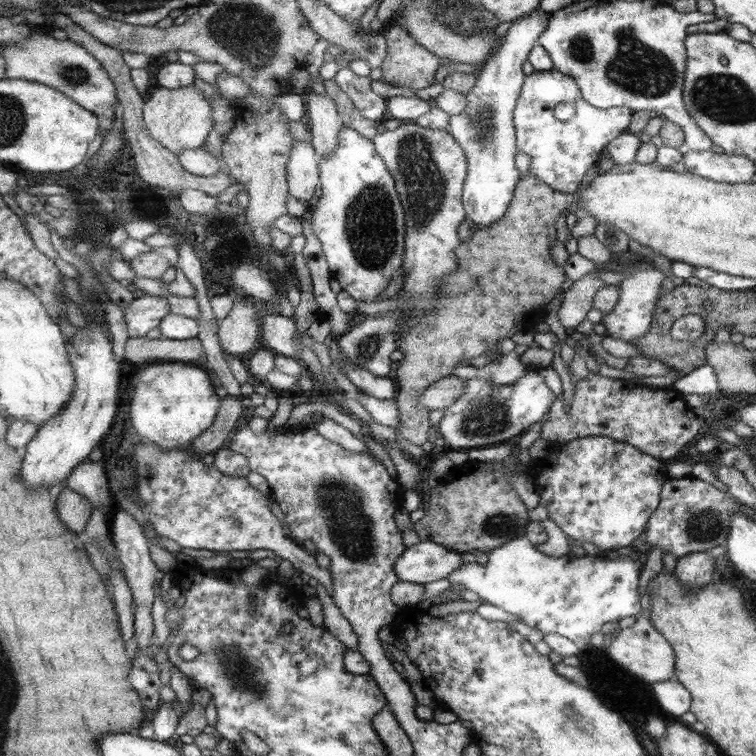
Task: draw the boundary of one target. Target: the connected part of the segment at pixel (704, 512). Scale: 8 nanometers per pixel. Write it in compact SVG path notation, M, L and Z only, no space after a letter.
M697 477L669 478L663 484L662 502L648 519L644 544L648 550L659 546L664 553L672 552L676 561L692 552L710 552L714 546L727 542L732 513L741 512L740 505L730 493Z

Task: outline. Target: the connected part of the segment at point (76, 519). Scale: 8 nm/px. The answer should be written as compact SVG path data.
M64 487L55 502L57 513L64 525L76 534L84 536L86 526L90 520L93 506L84 495L74 492L74 490Z

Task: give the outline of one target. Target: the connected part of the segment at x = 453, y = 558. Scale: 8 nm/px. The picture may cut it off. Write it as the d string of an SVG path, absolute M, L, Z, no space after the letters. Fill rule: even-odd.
M422 539L395 563L396 576L400 581L426 584L447 578L462 566L464 560L458 551L450 550L431 540Z

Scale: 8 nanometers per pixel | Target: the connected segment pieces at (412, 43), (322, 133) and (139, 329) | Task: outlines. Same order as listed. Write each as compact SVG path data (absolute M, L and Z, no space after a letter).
M398 24L390 28L384 36L387 44L387 55L381 66L383 74L381 80L388 82L388 84L410 88L414 93L422 88L432 86L434 75L440 66L441 57L420 45L412 34Z
M307 91L304 95L308 112L308 131L311 141L320 158L326 157L338 143L338 133L343 127L342 117L338 114L336 103L328 96Z
M144 295L135 299L123 312L129 338L136 338L159 328L164 316L171 313L171 306L168 305L168 300Z

